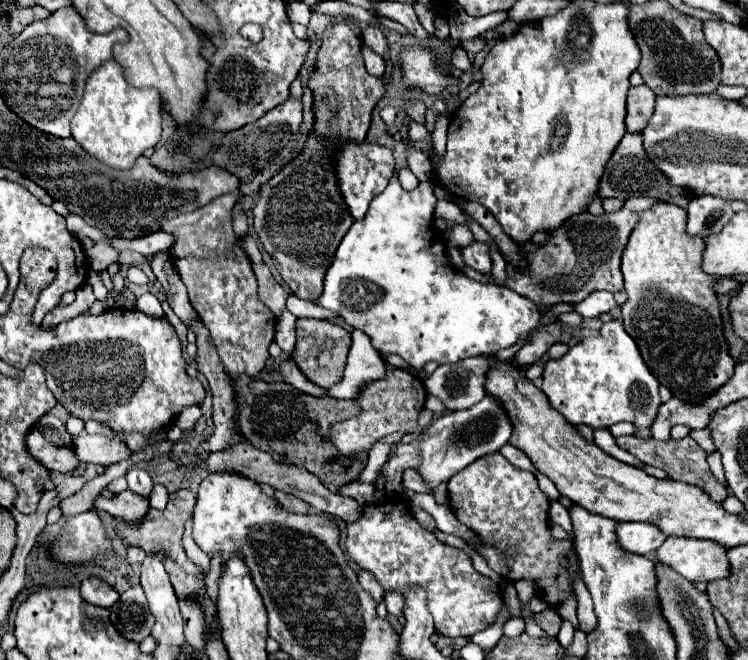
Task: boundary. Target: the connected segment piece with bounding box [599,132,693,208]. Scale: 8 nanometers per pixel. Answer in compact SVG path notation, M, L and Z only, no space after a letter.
M627 132L623 136L623 140L619 142L619 146L615 148L613 156L609 158L609 162L605 166L605 174L601 178L599 196L601 198L619 198L619 200L627 200L627 198L635 198L635 196L647 196L647 198L657 198L661 202L677 204L681 208L687 208L687 204L693 198L693 194L689 190L673 188L669 184L669 180L665 180L663 172L645 154L645 150L643 150L643 136L639 132L635 132L635 134Z

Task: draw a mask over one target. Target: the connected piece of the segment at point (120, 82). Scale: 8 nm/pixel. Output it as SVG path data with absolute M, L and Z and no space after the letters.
M109 60L101 64L101 68L93 70L93 74L87 80L85 94L81 100L81 106L77 108L77 114L71 120L71 134L73 138L97 160L111 168L131 168L135 160L147 150L153 148L161 138L161 98L155 88L135 88L127 84L123 76L123 68Z

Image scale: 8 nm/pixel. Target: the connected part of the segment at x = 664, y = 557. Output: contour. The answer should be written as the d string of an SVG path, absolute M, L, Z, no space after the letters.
M669 536L657 550L657 562L669 564L687 580L711 582L729 576L727 550L713 540L689 540L681 536Z

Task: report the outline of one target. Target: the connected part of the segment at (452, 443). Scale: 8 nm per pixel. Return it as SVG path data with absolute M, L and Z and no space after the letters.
M485 396L481 402L477 402L467 410L457 410L439 416L437 420L431 422L427 430L417 434L413 442L399 446L401 446L403 466L417 470L423 482L431 488L433 484L439 486L441 482L447 482L453 474L461 472L473 460L497 452L503 444L509 442L509 436L511 436L509 416L495 398Z

